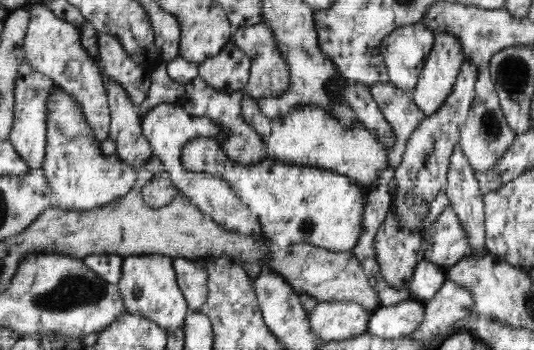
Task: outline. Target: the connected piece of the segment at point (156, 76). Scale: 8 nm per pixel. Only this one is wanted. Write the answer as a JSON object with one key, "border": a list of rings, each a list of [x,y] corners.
{"border":[[[159,61],[151,66],[150,89],[147,98],[136,107],[139,118],[153,106],[163,101],[177,102],[185,92],[185,83],[179,83],[169,77],[165,62]]]}

